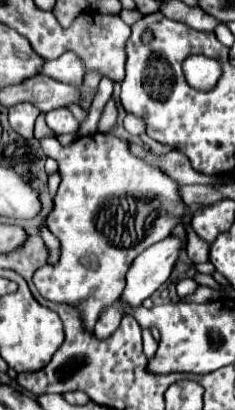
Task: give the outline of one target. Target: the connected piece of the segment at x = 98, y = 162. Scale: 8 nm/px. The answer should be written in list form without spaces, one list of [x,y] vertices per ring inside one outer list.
[[[93,133],[79,137],[69,147],[61,147],[59,141],[49,135],[43,137],[40,143],[47,157],[57,159],[61,173],[61,185],[55,195],[55,209],[47,217],[49,231],[55,233],[55,237],[61,241],[61,259],[55,267],[41,267],[33,275],[33,283],[37,291],[49,301],[79,305],[83,325],[93,329],[101,309],[113,305],[121,297],[125,287],[125,273],[129,271],[133,259],[153,243],[169,237],[175,225],[181,223],[187,215],[187,207],[183,201],[179,201],[179,183],[173,181],[165,171],[159,171],[159,167],[149,165],[141,157],[133,155],[129,141],[125,139],[119,139],[111,133]]]

